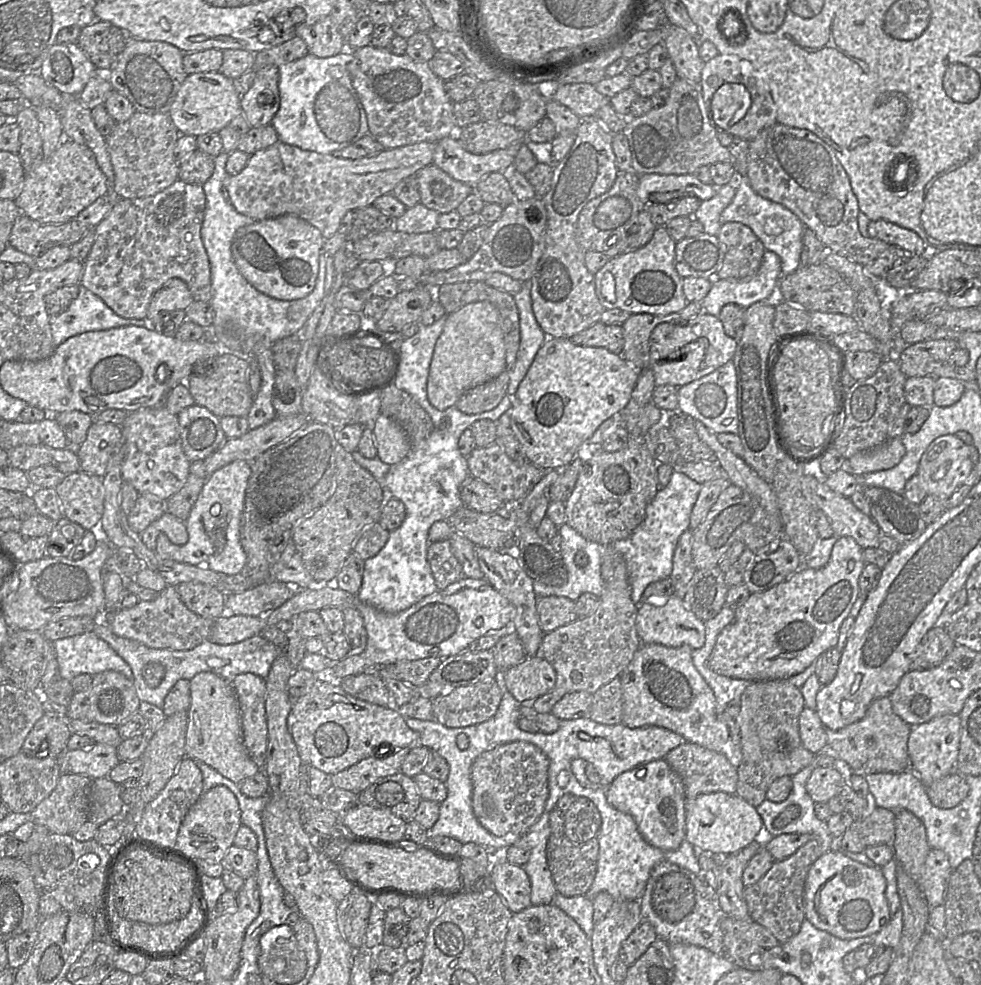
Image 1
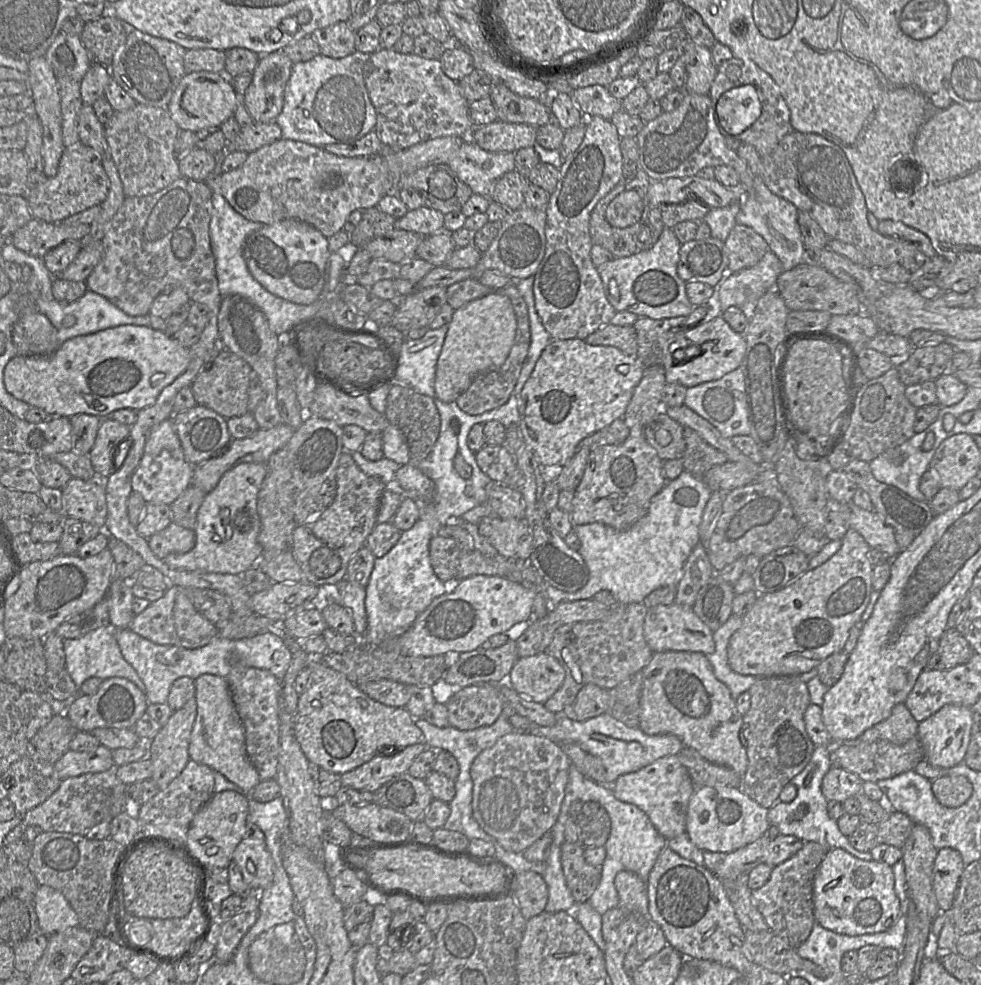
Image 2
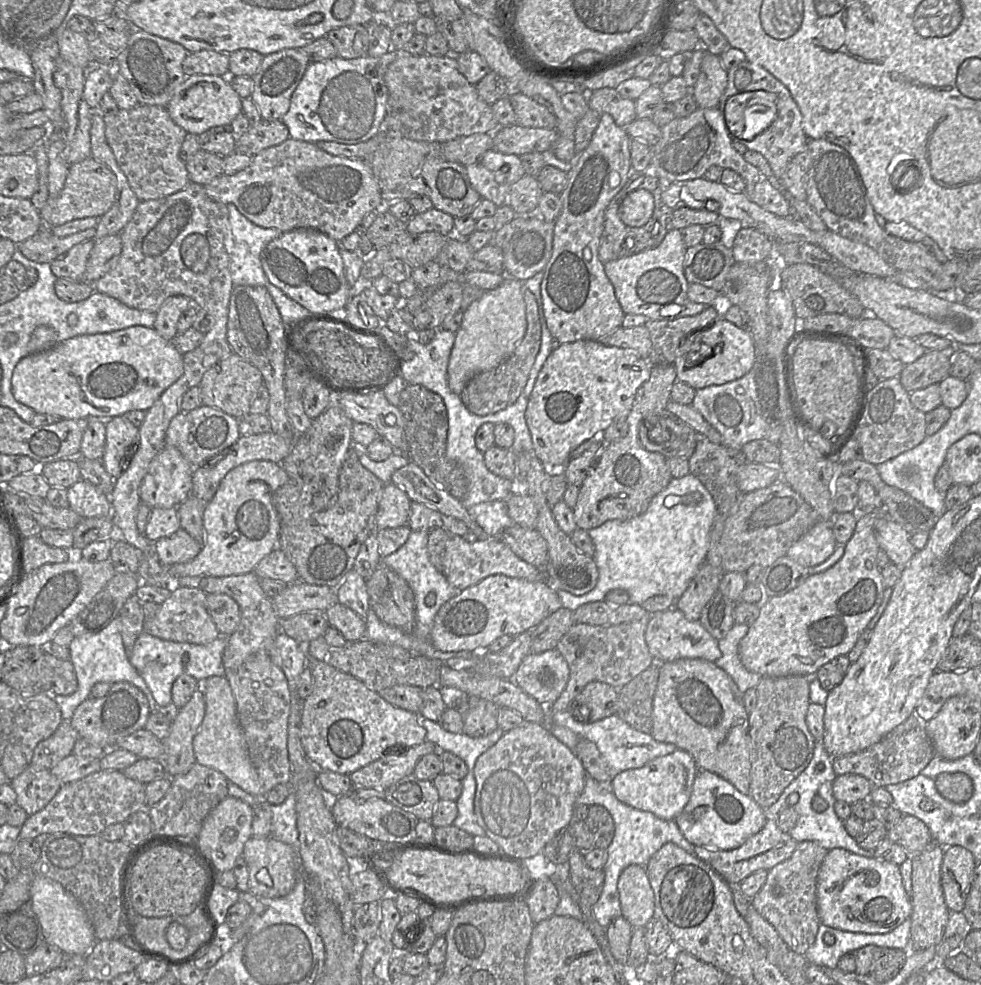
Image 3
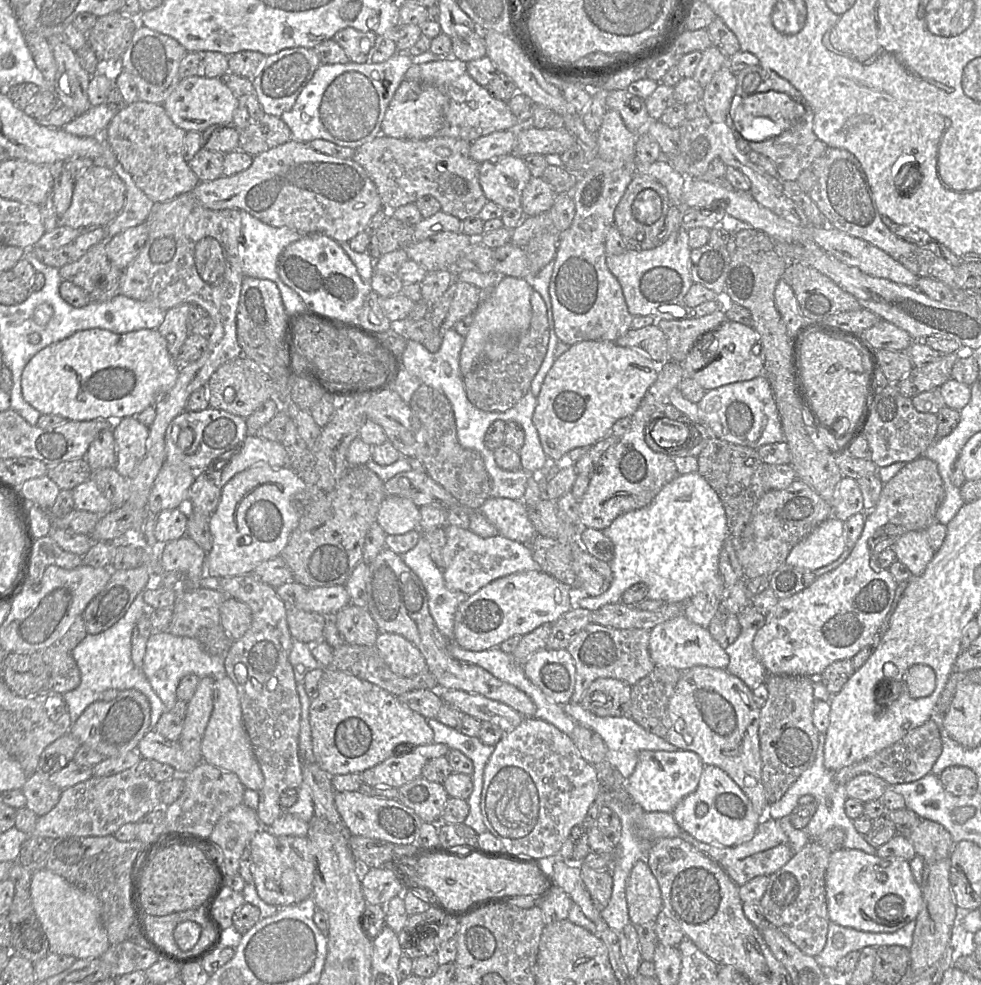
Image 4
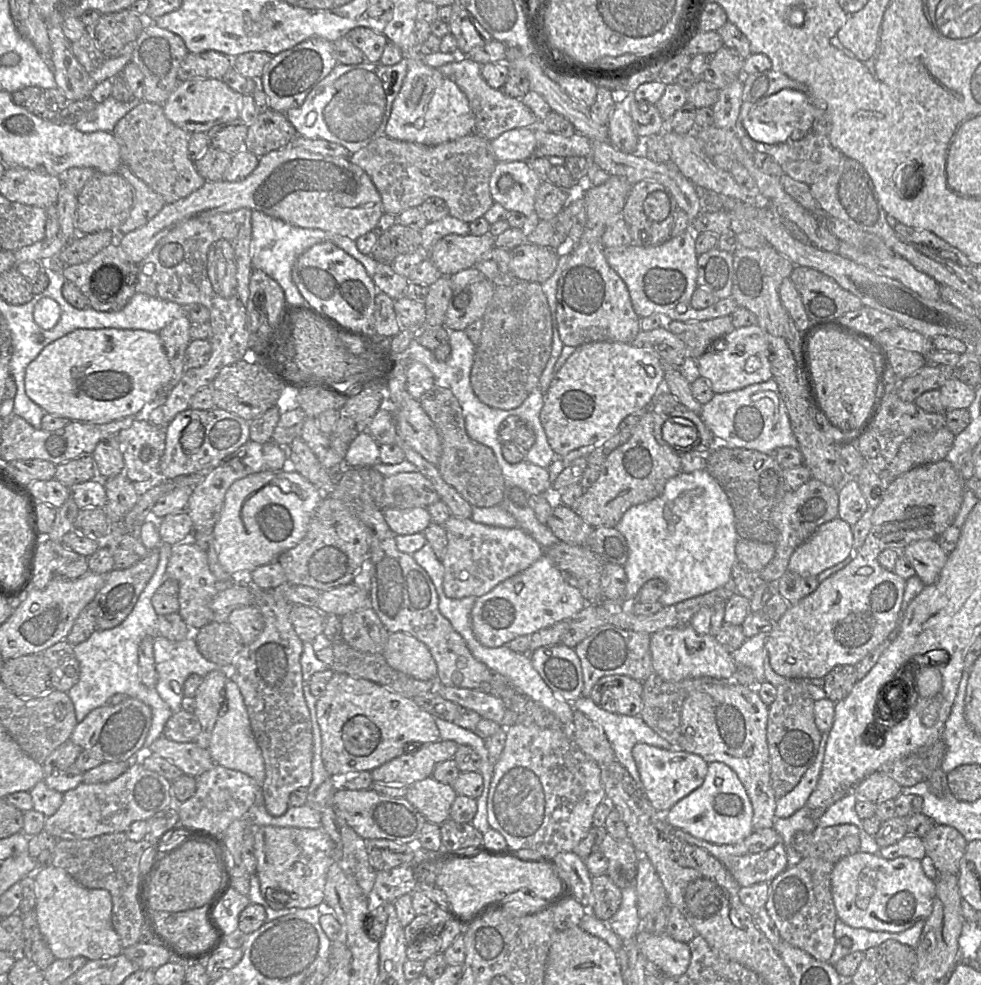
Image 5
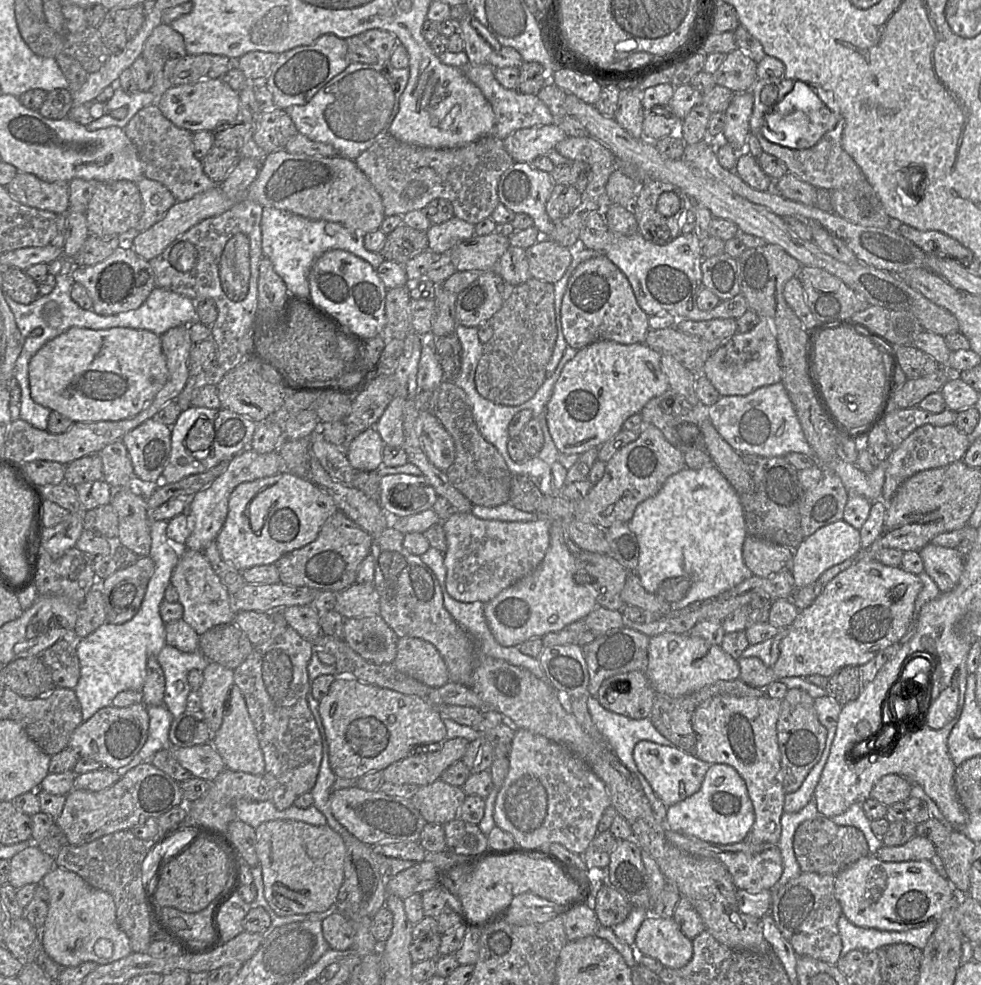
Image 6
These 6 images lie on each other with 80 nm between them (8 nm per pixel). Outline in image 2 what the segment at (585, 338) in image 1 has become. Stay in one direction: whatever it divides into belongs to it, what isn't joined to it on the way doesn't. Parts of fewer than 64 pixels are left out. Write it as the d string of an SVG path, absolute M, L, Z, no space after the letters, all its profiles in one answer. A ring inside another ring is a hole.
M609 323L591 333L585 341L595 346L613 346L628 355L637 354L637 333L633 326L617 326Z

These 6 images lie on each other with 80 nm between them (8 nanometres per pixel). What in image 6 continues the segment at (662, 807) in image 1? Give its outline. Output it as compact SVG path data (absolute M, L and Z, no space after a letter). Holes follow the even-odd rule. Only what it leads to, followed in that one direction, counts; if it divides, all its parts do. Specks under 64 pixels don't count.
M651 741L638 742L633 749L633 758L638 771L645 777L658 798L670 807L700 790L710 764L693 753L675 746L664 746Z

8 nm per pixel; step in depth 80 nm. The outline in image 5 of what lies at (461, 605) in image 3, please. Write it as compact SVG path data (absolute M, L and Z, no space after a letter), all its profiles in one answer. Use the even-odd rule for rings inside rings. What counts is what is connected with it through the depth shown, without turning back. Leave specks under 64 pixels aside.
M544 554L530 567L477 597L471 611L472 627L479 642L489 648L506 645L518 636L567 620L588 605L581 592L568 584Z

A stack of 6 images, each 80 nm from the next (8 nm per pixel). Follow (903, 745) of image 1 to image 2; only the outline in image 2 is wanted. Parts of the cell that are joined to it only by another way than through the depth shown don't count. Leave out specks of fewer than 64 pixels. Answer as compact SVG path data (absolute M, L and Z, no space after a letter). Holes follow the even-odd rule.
M904 703L895 705L891 714L881 722L865 730L857 739L875 741L879 739L902 744L917 736L919 722L912 716Z

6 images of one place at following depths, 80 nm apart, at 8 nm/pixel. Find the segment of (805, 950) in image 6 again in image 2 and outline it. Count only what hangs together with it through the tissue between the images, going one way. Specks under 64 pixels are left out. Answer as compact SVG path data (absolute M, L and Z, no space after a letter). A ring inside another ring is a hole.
M805 842L791 858L774 866L767 882L751 891L751 898L768 927L792 948L798 948L810 935L816 922L813 907L815 873L829 849L817 842Z

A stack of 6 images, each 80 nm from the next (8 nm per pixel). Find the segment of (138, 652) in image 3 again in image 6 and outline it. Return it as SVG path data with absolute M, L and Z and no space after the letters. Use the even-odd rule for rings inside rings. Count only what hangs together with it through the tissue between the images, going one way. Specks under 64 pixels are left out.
M166 644L156 655L165 677L163 704L177 717L186 710L188 695L192 692L188 684L188 674L196 669L204 671L210 661L198 650L182 652Z

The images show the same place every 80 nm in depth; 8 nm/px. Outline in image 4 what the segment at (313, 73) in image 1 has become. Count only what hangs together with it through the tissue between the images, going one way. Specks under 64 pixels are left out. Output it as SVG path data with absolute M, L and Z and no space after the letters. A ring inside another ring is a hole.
M428 51L416 57L406 52L396 52L381 63L321 64L299 94L292 109L280 117L290 128L292 138L297 141L309 143L323 139L356 149L382 135L385 113L412 63L422 64L440 59L457 58L452 51L447 56Z

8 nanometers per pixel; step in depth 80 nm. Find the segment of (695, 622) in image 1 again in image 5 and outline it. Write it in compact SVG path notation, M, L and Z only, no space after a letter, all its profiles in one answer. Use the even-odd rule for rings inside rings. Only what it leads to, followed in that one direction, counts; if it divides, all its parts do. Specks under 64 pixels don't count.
M690 624L659 630L651 634L650 654L654 673L671 682L700 677L728 679L732 678L737 671L732 655L715 637L696 632Z

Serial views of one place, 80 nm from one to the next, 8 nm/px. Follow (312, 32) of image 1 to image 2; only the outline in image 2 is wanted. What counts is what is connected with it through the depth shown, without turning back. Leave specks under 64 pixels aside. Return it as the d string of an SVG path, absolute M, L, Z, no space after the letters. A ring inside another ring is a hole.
M347 22L317 29L311 37L319 45L321 54L331 58L343 58L356 51L355 31Z

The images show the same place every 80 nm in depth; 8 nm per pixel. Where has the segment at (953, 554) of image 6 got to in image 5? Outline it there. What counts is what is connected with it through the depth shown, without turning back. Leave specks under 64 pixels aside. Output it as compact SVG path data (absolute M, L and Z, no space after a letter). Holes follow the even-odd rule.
M936 539L912 542L901 551L901 555L912 564L916 576L925 585L936 582L946 564L948 554Z

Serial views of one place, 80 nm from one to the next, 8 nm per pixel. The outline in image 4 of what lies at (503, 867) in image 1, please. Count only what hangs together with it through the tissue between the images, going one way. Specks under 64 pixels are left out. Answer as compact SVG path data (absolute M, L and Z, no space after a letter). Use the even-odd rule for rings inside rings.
M546 879L544 890L532 904L532 906L539 906L546 925L566 920L571 905L571 897L550 879Z

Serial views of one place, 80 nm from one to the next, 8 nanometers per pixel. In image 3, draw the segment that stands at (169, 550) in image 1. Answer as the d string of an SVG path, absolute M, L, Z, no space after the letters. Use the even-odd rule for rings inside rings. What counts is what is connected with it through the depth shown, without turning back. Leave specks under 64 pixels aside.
M256 460L243 463L231 469L221 480L213 498L205 504L203 525L206 531L200 552L191 561L165 566L169 580L174 582L182 576L228 576L253 572L259 561L279 547L281 523L272 502L273 493L288 480L288 475L281 464L271 461Z

